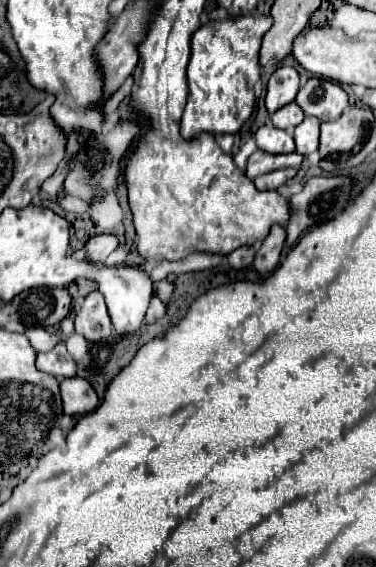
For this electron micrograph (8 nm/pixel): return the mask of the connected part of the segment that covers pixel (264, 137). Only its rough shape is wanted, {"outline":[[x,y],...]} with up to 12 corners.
{"outline":[[273,126],[255,132],[257,148],[273,154],[295,150],[293,136]]}

